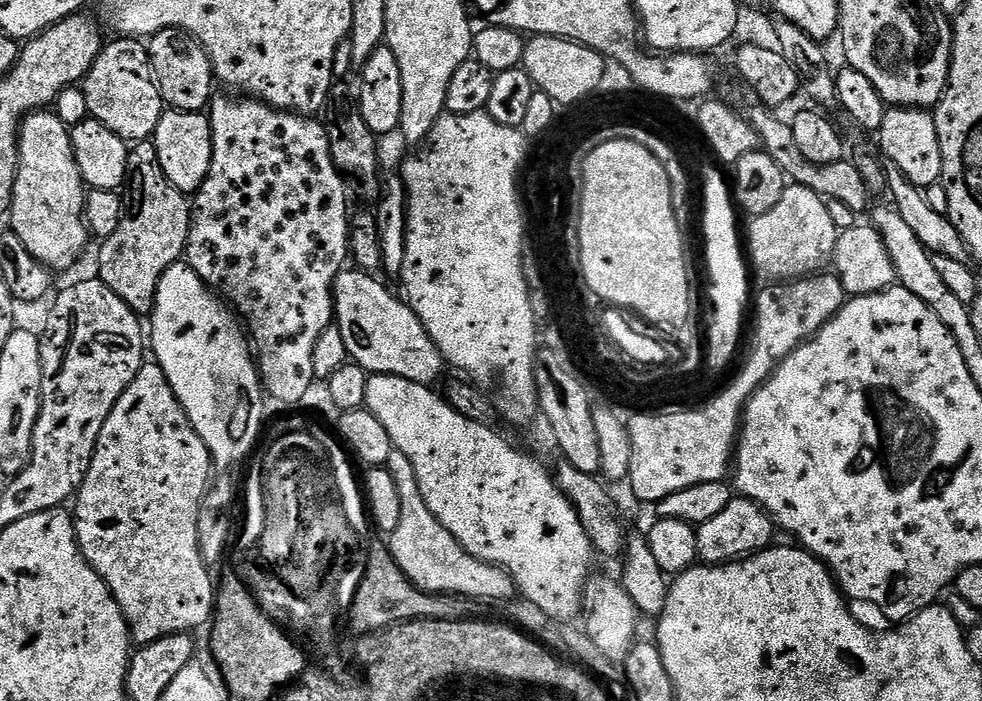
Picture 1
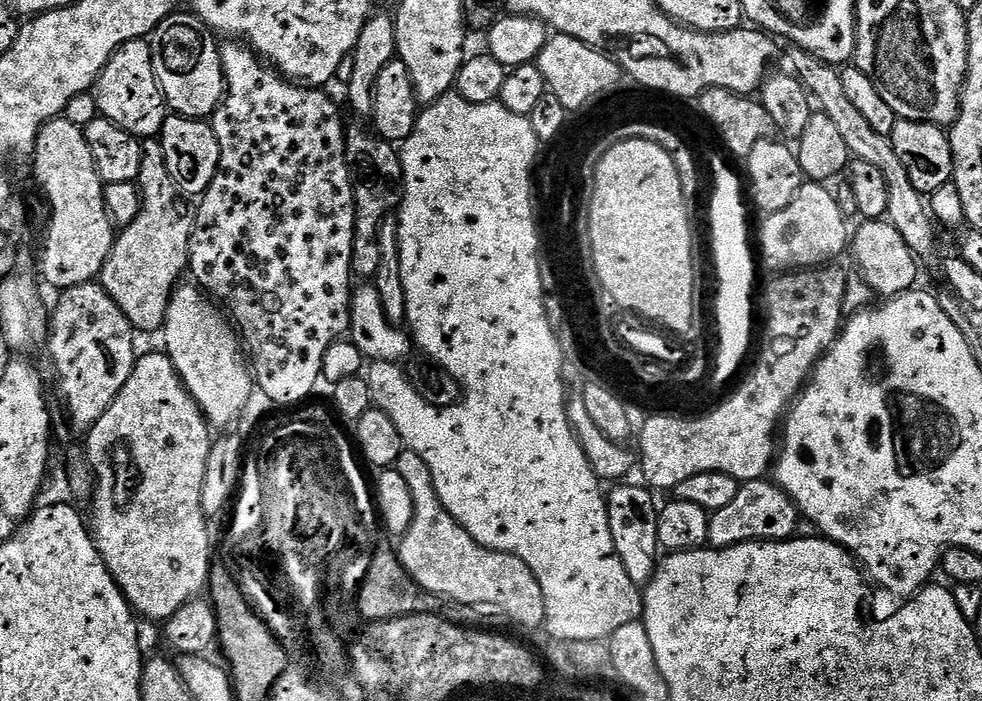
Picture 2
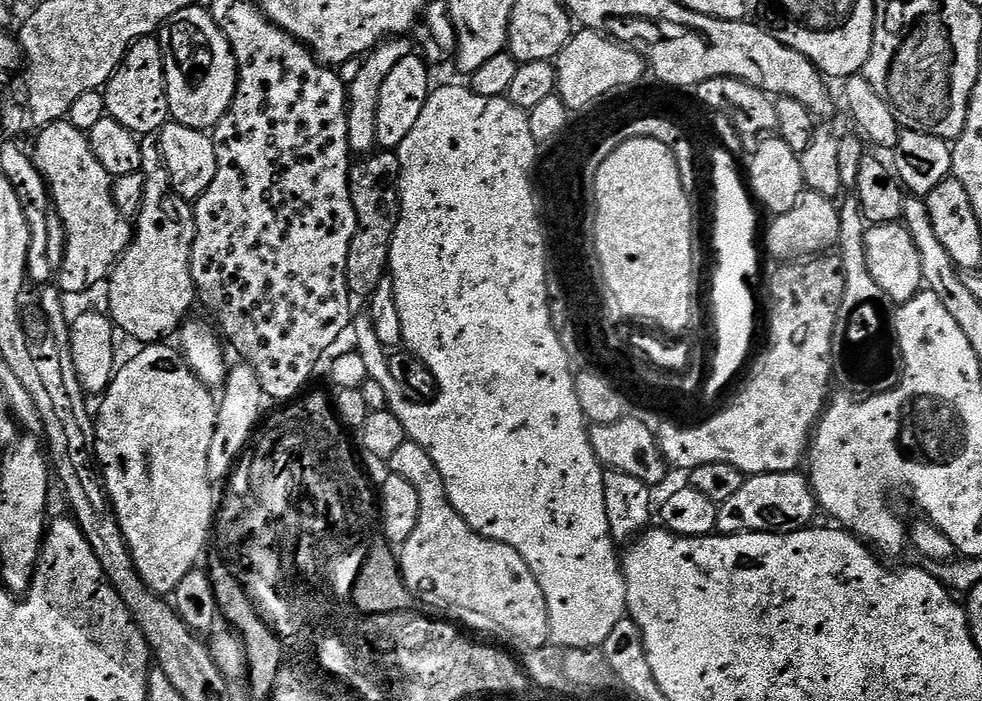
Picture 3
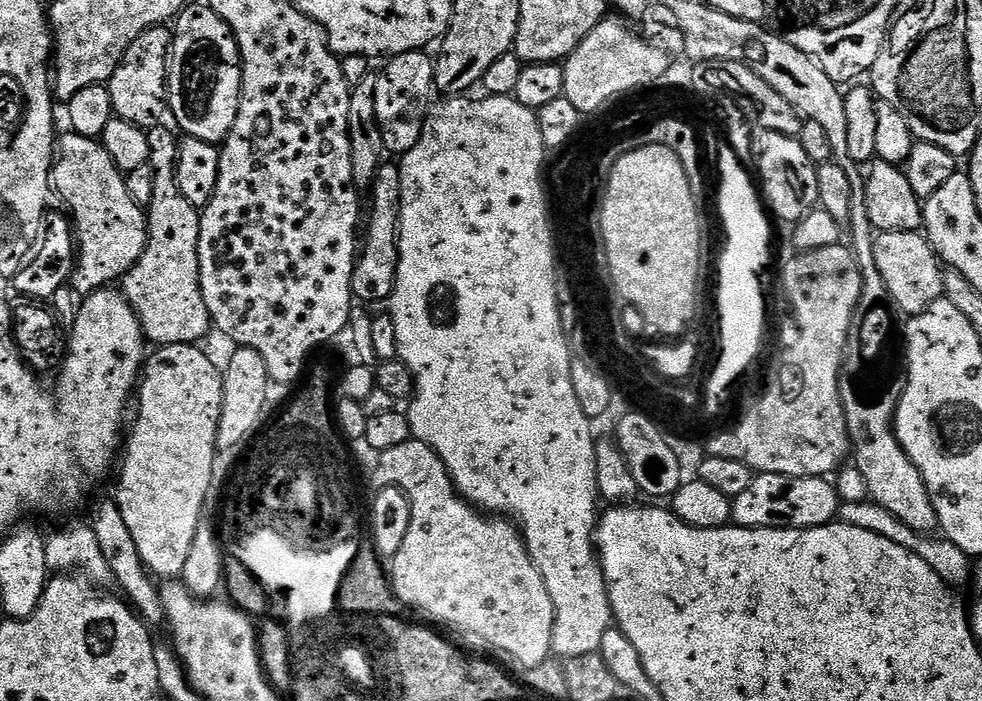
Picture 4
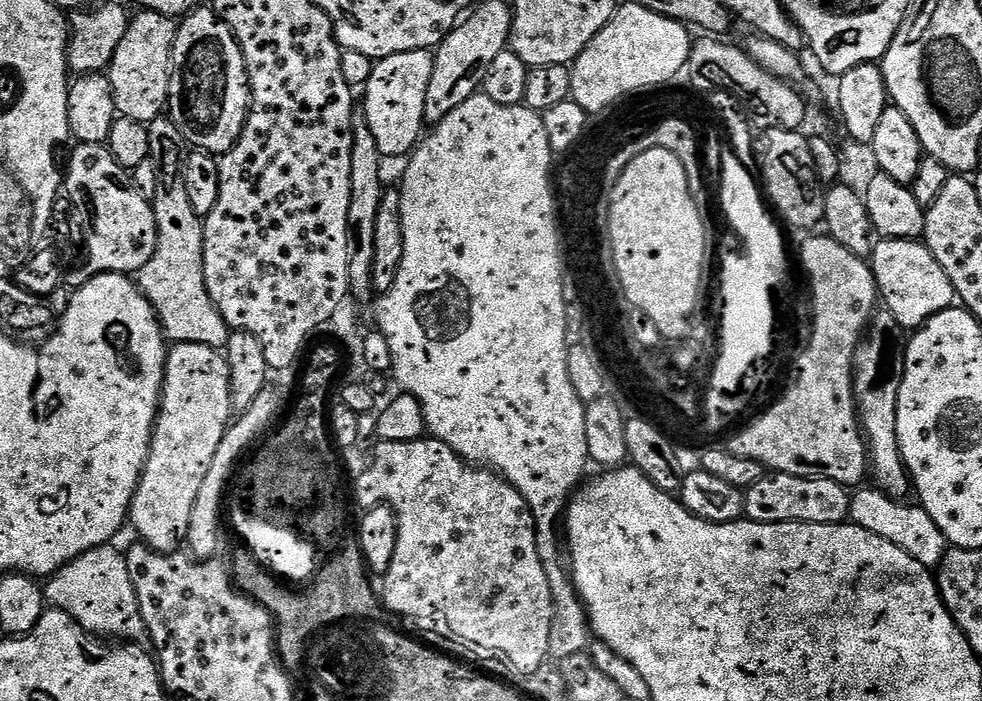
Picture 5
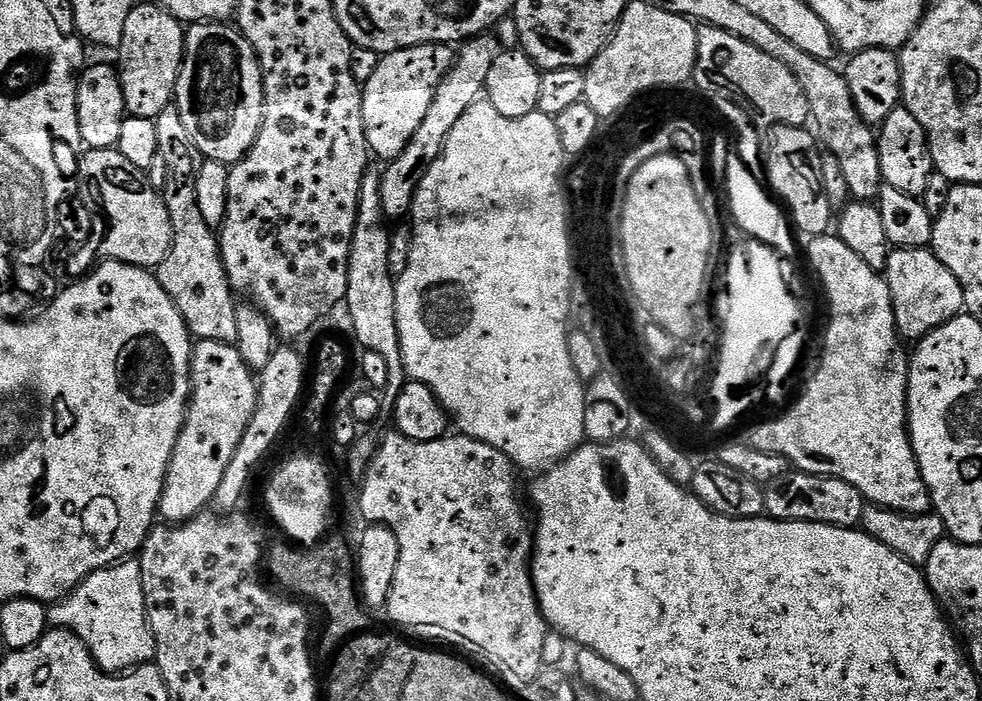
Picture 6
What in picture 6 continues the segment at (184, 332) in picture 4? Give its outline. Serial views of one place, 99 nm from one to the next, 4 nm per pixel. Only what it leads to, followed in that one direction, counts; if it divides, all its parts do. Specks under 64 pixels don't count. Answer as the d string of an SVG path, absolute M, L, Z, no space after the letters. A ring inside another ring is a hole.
M175 103L168 104L155 121L160 155L166 162L166 186L162 195L172 227L172 245L158 269L160 285L182 314L189 332L197 341L213 340L223 344L236 344L237 297L220 260L220 241L217 233L208 225L206 218L202 218L202 210L198 210L196 179L198 170L204 165L204 155L200 153L198 146L194 146L194 138L190 138L186 126L182 126L182 118Z

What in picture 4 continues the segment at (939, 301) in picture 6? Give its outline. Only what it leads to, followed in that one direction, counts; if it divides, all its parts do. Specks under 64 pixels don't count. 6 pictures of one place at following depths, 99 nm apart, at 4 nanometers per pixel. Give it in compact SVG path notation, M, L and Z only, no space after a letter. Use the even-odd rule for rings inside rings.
M881 232L874 242L874 262L893 304L905 317L919 316L944 294L942 261L920 232Z

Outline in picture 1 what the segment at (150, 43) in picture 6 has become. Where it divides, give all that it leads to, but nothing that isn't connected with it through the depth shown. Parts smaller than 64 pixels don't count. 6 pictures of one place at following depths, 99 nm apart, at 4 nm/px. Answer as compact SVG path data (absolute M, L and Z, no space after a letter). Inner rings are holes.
M112 38L109 44L107 41L101 47L94 66L84 77L82 87L86 94L89 117L102 122L107 128L114 130L114 134L129 142L149 139L156 131L160 115L166 110L164 98L160 95L160 87L156 85L156 77L152 74L152 61L148 49L136 38Z

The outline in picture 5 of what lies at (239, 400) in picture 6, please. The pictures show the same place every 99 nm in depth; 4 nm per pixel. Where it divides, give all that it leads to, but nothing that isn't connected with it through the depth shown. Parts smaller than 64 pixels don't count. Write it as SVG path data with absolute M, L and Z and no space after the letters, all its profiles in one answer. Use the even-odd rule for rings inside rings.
M173 343L168 349L168 366L164 371L164 393L160 396L160 415L156 418L156 431L152 433L152 449L148 455L148 462L144 467L144 473L136 493L132 499L130 509L131 527L136 527L136 532L141 541L153 548L155 552L175 552L188 539L190 530L190 518L194 514L194 502L198 499L198 492L202 490L202 480L206 478L206 472L210 470L210 464L214 462L214 456L218 454L218 446L221 445L228 425L233 423L234 409L232 406L232 374L228 365L227 355L219 348L202 346L201 344L177 344Z

